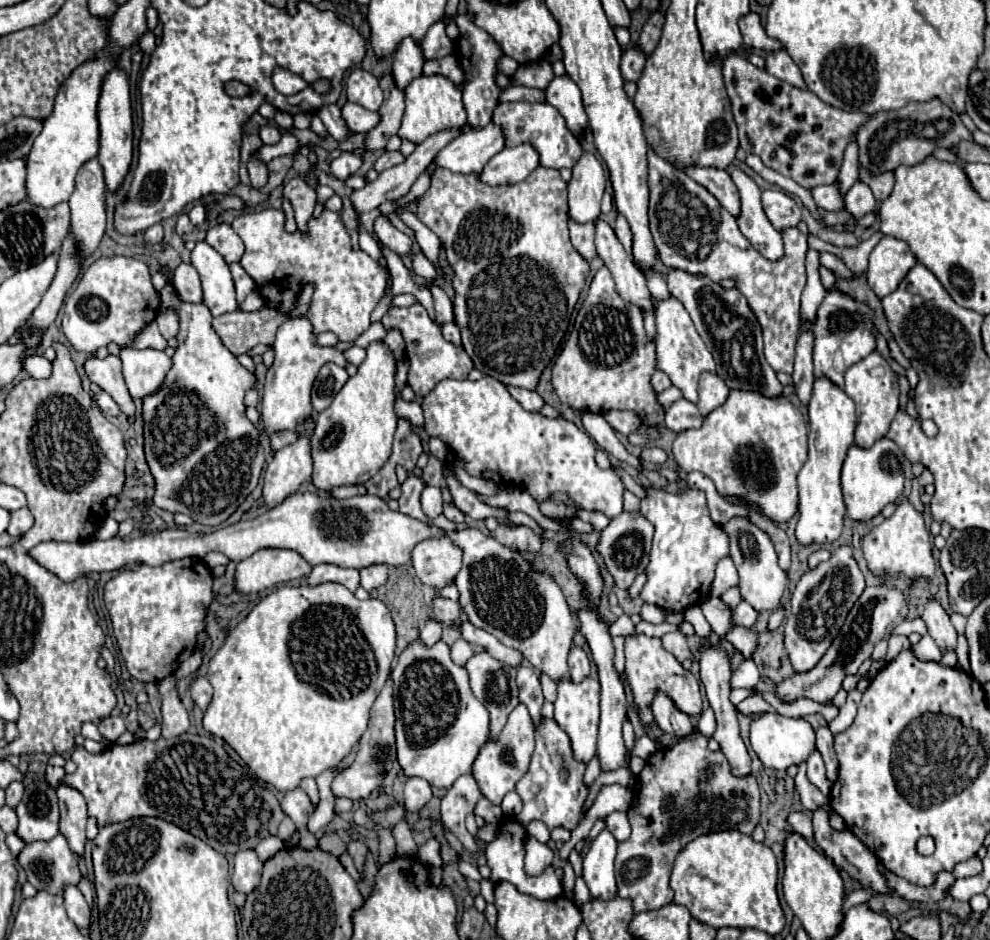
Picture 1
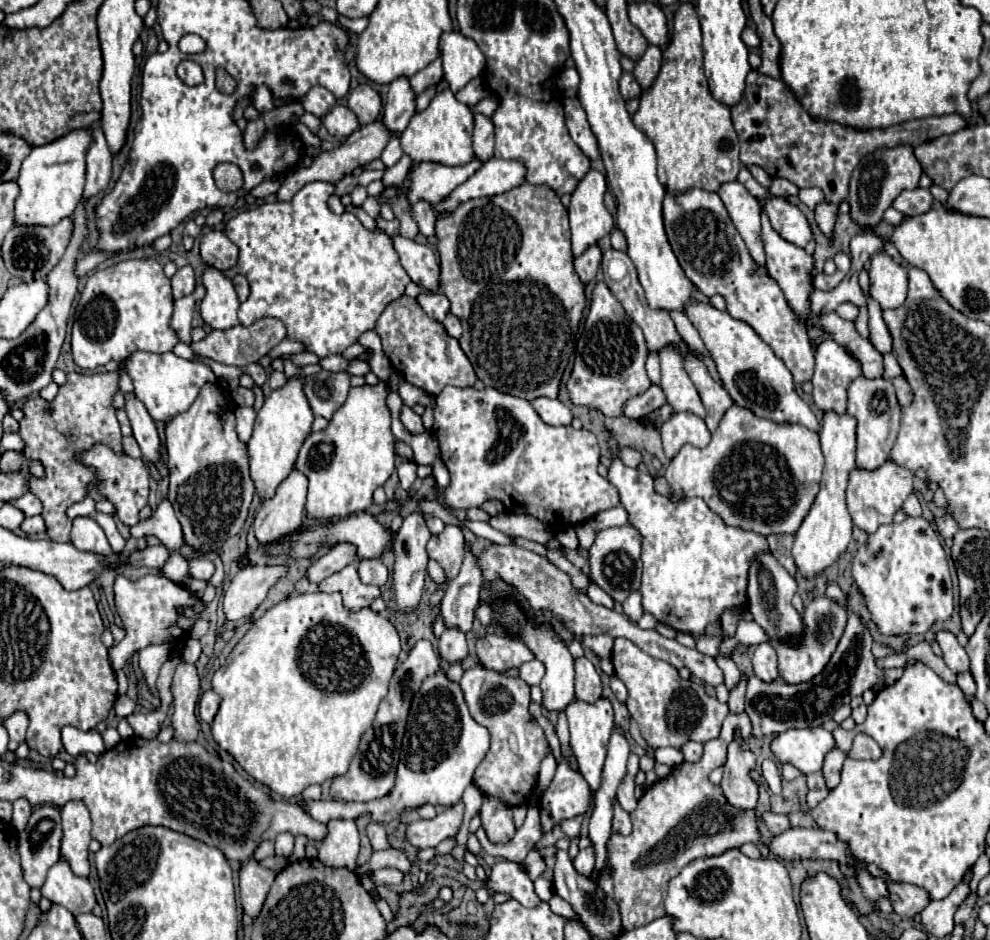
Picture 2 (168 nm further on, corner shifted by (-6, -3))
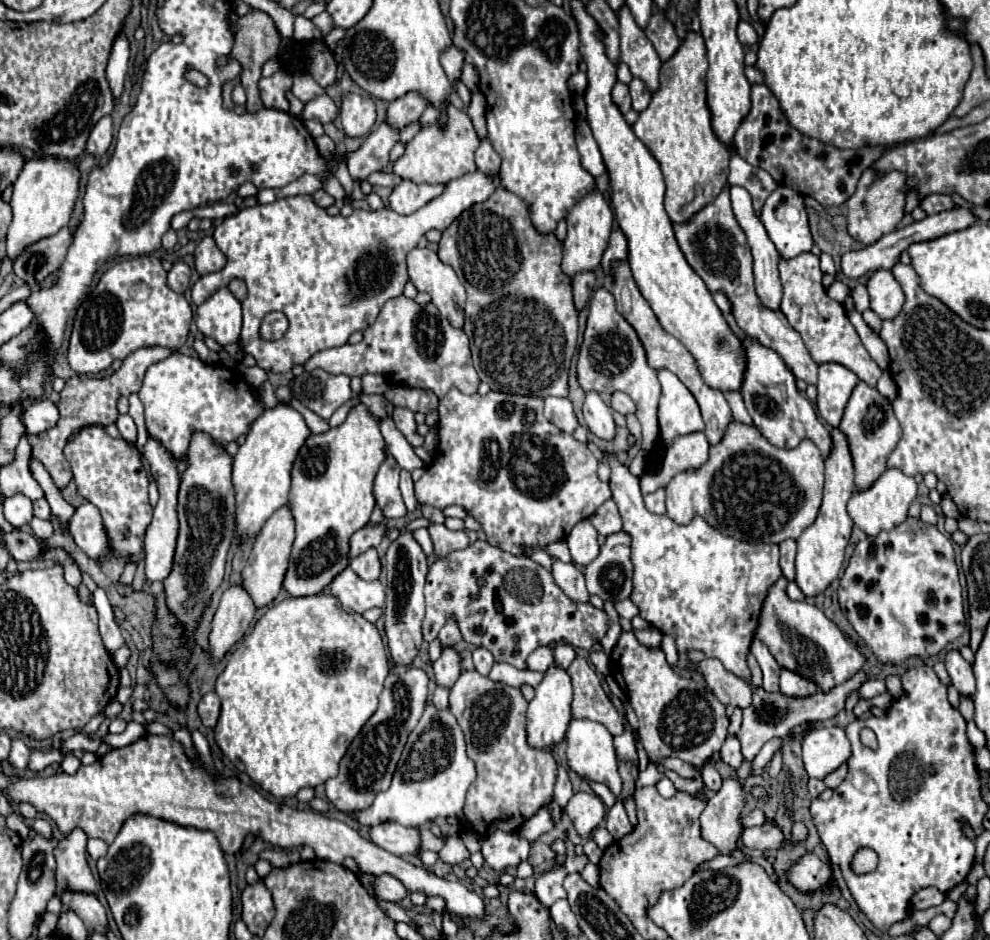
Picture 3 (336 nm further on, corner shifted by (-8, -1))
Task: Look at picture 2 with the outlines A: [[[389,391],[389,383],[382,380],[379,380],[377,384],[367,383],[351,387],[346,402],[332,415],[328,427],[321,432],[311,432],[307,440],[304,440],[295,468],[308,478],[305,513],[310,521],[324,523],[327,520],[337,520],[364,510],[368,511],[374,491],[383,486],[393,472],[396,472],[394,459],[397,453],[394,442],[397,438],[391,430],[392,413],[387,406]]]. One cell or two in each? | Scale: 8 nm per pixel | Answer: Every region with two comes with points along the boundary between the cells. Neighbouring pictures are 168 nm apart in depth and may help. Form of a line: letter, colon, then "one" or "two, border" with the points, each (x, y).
A: one

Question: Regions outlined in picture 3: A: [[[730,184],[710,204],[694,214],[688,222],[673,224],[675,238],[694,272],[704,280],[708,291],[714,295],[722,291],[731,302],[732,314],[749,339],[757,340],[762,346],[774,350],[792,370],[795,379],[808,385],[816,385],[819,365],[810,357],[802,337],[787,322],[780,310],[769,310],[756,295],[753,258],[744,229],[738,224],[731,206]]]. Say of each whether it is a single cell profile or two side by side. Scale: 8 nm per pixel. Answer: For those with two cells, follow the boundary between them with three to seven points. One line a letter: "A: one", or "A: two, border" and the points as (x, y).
A: one

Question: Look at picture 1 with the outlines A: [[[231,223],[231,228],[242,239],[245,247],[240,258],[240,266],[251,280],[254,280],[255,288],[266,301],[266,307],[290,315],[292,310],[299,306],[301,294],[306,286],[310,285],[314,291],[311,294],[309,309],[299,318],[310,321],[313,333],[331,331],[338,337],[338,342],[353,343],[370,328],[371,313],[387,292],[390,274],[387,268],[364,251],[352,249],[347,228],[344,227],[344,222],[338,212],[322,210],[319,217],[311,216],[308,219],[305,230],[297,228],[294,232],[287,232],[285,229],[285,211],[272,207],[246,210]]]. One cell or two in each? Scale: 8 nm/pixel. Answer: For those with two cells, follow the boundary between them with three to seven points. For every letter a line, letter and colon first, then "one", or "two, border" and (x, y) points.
A: one

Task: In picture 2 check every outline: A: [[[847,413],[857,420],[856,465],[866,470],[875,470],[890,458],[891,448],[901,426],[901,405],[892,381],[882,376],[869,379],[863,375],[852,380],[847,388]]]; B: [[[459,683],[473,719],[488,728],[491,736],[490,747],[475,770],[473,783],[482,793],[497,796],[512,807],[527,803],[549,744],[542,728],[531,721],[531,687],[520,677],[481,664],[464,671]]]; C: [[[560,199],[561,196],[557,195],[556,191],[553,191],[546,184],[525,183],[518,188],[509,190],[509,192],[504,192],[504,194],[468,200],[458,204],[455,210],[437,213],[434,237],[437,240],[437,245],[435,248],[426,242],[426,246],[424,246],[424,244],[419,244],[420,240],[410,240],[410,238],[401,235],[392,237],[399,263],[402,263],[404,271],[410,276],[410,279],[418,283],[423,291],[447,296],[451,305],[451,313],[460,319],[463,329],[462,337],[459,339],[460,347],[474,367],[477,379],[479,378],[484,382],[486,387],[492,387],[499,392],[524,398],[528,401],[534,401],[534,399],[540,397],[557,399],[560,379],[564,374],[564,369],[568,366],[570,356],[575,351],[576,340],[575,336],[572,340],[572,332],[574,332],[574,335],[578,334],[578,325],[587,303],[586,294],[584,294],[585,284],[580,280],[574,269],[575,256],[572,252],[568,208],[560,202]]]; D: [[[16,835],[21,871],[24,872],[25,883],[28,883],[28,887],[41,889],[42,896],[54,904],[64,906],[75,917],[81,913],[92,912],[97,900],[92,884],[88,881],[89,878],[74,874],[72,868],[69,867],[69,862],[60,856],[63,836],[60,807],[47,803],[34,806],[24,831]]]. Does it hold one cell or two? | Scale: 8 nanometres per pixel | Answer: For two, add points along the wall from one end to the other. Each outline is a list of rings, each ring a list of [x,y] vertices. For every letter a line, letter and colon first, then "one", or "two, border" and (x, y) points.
A: one
B: one
C: two, border (435, 247), (439, 266), (438, 286), (431, 291)
D: two, border (61, 857), (47, 870), (45, 880), (40, 886), (41, 888)

